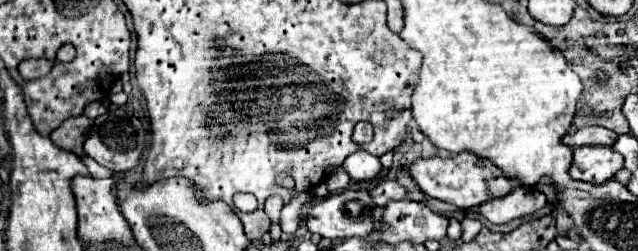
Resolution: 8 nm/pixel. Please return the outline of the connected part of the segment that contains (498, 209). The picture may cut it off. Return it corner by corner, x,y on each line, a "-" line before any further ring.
516,187
510,195
502,197
502,199
492,199
486,201
482,207
478,207
478,211
492,223
502,225
508,223
516,217
524,217
524,215
532,215
534,211
542,209
546,205
546,195
536,191
536,189
524,189
524,187

